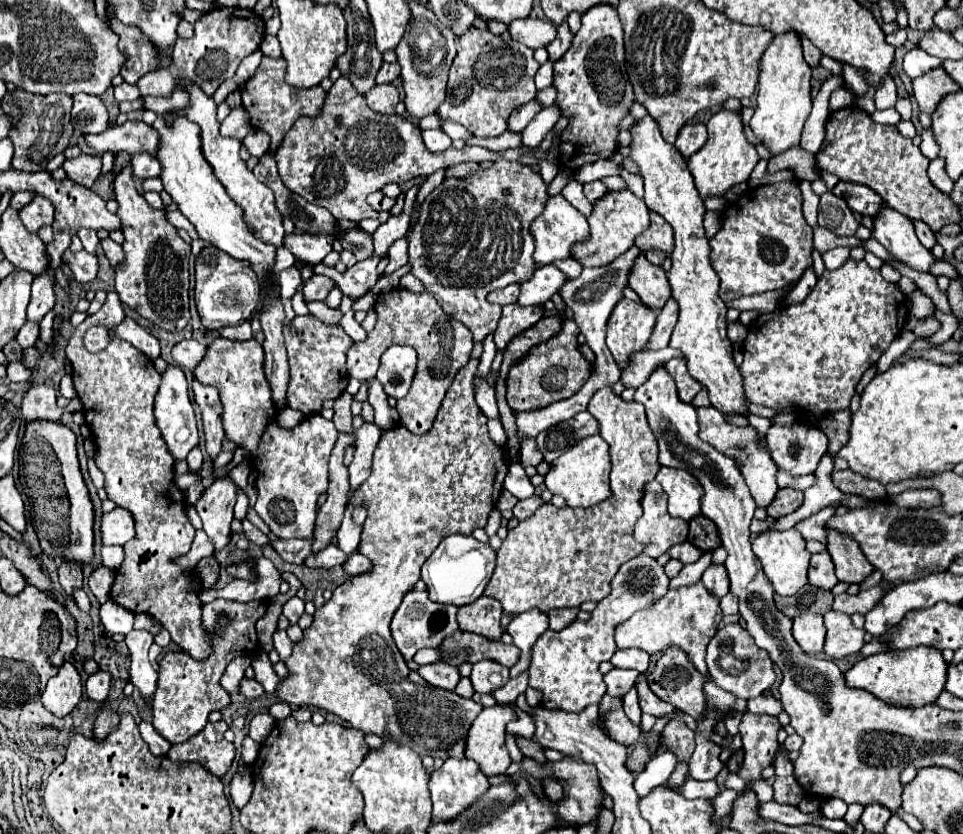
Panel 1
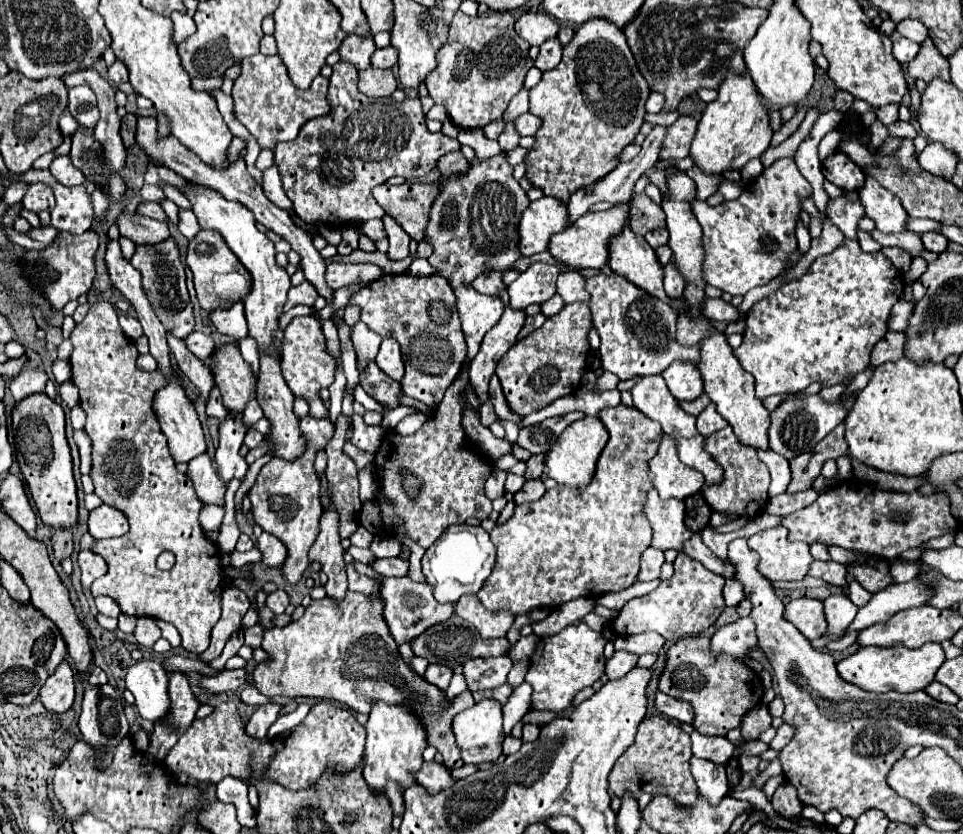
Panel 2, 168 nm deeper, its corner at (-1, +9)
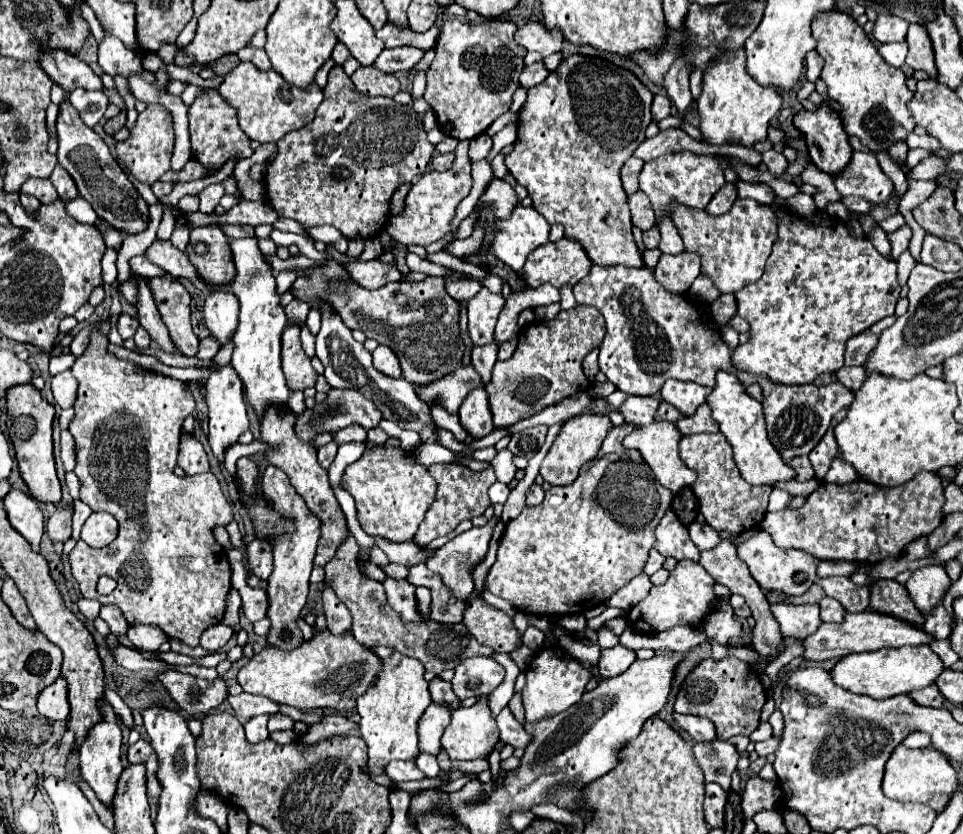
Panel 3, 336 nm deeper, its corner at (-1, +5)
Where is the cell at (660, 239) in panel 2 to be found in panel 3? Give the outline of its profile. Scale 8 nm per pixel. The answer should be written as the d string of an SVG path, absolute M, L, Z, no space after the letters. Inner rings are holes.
M653 226L647 232L643 232L643 244L645 244L645 248L657 248L659 240L661 240L661 236L659 236L659 228L657 226Z

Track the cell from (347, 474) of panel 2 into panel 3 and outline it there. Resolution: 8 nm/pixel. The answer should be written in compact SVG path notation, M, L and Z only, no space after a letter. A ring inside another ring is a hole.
M347 532L347 540L343 540L343 544L337 548L335 558L325 566L325 580L331 582L339 600L343 600L343 604L349 608L353 616L351 632L355 640L359 640L363 646L369 646L369 648L389 646L401 654L421 660L425 664L425 670L433 674L441 674L447 668L457 668L465 658L493 654L491 648L479 646L479 642L467 632L467 628L461 622L459 624L439 624L439 622L429 620L427 624L403 626L399 620L399 614L389 608L381 582L369 580L359 572L357 560L355 560L357 554L359 554L357 540L351 532Z

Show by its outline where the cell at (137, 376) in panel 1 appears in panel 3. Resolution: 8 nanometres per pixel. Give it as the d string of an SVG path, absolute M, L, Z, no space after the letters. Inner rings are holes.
M95 322L89 346L85 348L85 352L81 356L77 356L77 360L75 360L73 368L71 368L73 376L79 382L79 392L77 392L77 400L73 404L75 418L73 418L71 426L69 426L69 430L71 430L71 434L75 436L75 442L77 442L77 466L75 466L75 474L81 480L81 500L85 504L89 504L93 510L103 510L103 512L113 514L117 518L117 522L119 522L119 536L109 546L101 548L101 550L95 550L95 548L88 546L80 539L76 543L75 548L73 548L73 552L69 554L71 570L73 570L75 580L79 582L79 590L83 594L83 598L93 598L93 600L99 600L101 604L117 606L123 612L123 616L125 616L125 620L129 624L155 624L167 636L179 638L181 642L189 644L191 648L197 648L199 646L199 636L209 626L221 622L223 612L225 612L225 596L231 590L231 566L215 566L221 560L225 560L225 550L219 546L219 542L213 538L213 532L211 532L217 524L227 526L233 520L231 504L227 502L225 494L221 492L219 480L211 472L209 474L197 474L197 476L183 476L183 478L175 476L175 472L173 472L173 468L177 464L175 460L177 460L177 446L179 446L179 436L181 436L181 424L183 424L183 420L187 416L191 416L195 412L195 406L197 406L195 396L193 396L191 388L187 386L187 382L181 382L181 380L175 380L175 378L169 378L169 376L163 376L163 374L157 374L157 372L139 370L137 366L131 366L127 360L119 360L115 354L111 354L107 350L107 346L109 346L109 338L105 334L101 334L101 330L97 328L97 322ZM103 574L111 576L117 582L117 588L109 596L97 594L97 580Z

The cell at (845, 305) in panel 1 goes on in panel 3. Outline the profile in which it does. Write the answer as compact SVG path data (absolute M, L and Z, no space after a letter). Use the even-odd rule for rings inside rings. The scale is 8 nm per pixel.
M781 210L777 212L779 216L779 232L777 232L777 242L773 244L773 252L771 252L771 258L767 260L767 268L765 268L765 274L755 282L755 284L747 284L747 288L739 290L735 294L737 298L737 314L741 318L745 318L749 322L749 340L745 344L739 344L737 350L733 352L733 366L739 370L739 372L751 372L751 374L761 374L761 376L767 376L771 382L775 384L811 384L819 374L825 374L825 372L831 372L831 374L837 374L839 368L843 368L843 358L845 358L845 344L851 336L857 336L859 332L865 332L867 328L871 328L875 322L883 320L885 316L891 316L895 314L895 302L899 298L899 292L901 292L901 286L897 282L897 262L891 260L891 258L885 258L881 256L875 246L869 242L869 240L859 240L859 238L853 238L849 232L847 232L847 226L843 222L837 222L829 216L823 216L823 214L813 214L809 218L803 218L803 216L795 216L787 210Z

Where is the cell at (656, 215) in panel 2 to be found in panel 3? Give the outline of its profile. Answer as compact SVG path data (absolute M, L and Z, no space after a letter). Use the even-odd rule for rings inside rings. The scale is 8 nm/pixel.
M637 190L633 196L629 196L629 208L631 208L631 220L633 226L641 230L649 230L655 226L655 212L651 202L647 200L647 194Z

